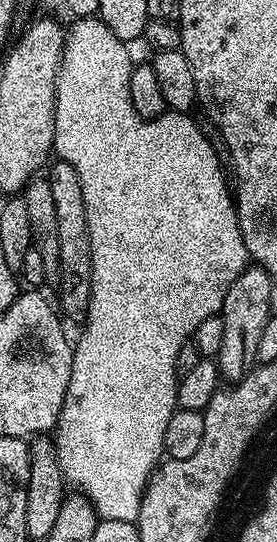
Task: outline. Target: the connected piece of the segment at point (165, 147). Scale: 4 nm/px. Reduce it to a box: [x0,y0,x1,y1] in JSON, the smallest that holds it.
[53,16,248,523]

